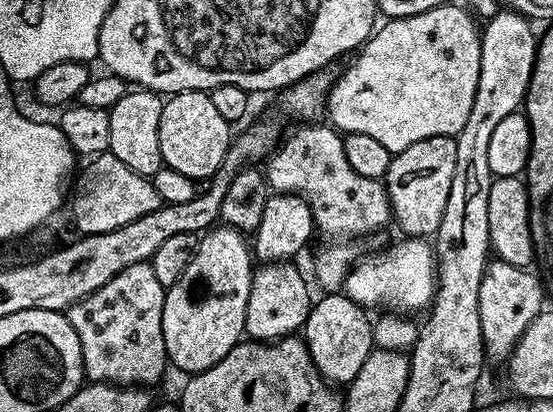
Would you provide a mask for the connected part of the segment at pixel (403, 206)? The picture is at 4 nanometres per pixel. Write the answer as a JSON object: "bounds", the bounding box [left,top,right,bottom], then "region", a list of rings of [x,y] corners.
{"bounds":[382,136,456,238],"region":[[[451,136],[426,138],[406,146],[406,150],[393,155],[388,172],[382,181],[388,189],[388,201],[392,207],[392,220],[408,238],[435,237],[446,210],[446,198],[450,198],[450,182],[454,182],[456,141]]]}

